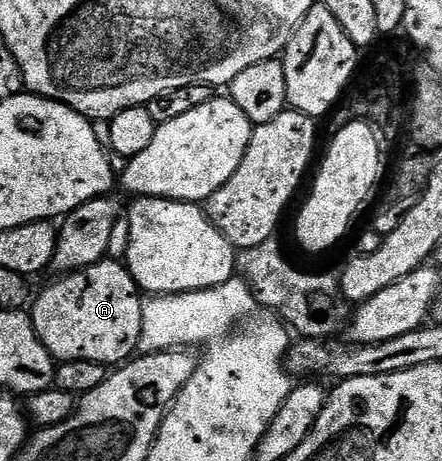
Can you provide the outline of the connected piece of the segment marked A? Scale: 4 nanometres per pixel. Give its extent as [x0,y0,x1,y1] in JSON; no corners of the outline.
[32,257,143,365]

